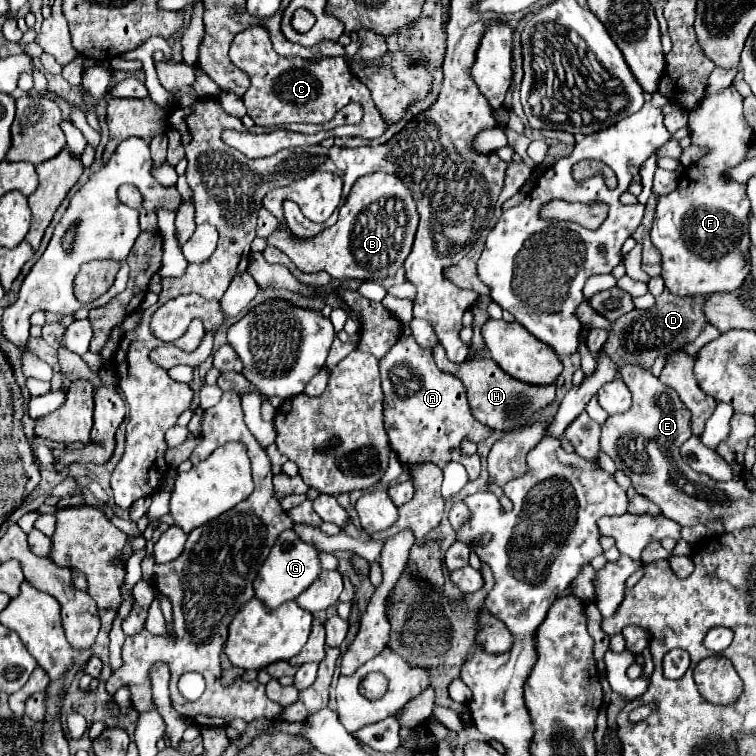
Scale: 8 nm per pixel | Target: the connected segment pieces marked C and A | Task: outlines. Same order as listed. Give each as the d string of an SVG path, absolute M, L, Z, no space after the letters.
M252 27L234 37L230 59L250 77L250 89L244 93L244 105L256 125L276 127L282 123L324 123L350 101L358 101L364 109L364 117L358 125L354 125L354 137L376 139L388 129L382 113L376 109L376 103L370 97L368 87L350 71L344 57L288 59L272 49L268 31L264 27Z
M414 337L398 339L380 359L380 375L384 391L384 427L400 461L404 461L406 467L422 461L444 467L454 459L468 469L470 481L474 481L480 475L480 459L478 455L464 457L460 453L460 441L470 437L478 443L490 435L490 429L474 419L462 381L440 371L432 359L432 349L420 347Z

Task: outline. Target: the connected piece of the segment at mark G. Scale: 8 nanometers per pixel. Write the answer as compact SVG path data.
M286 529L284 533L280 533L276 543L272 545L272 553L268 555L268 559L260 567L260 573L254 581L256 597L266 601L266 605L272 609L288 599L296 599L320 575L320 571L322 571L320 555L322 555L322 549L318 549L314 543L302 541L294 529Z

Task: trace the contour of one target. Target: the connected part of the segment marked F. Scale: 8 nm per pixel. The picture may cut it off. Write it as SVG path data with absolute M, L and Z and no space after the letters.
M728 87L716 95L706 95L702 103L690 113L690 137L692 145L704 147L706 155L698 159L692 167L688 167L678 181L678 187L658 199L658 207L654 213L654 227L650 231L652 243L662 253L662 277L666 287L674 295L712 295L718 291L734 291L738 289L750 273L748 249L752 247L748 237L748 215L750 201L746 195L746 185L736 183L726 173L730 167L736 167L746 159L746 153L752 145L754 131L744 121L742 115L742 97L734 87Z

